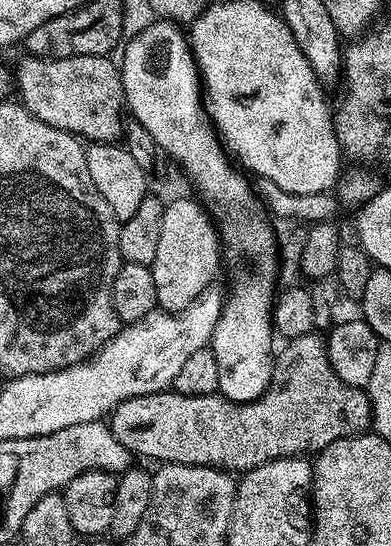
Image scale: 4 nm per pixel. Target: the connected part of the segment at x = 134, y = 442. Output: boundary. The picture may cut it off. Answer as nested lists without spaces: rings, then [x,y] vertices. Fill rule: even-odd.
[[[312,331],[310,333],[306,333],[305,335],[301,335],[300,337],[290,338],[286,342],[287,345],[283,350],[278,350],[277,356],[273,361],[273,368],[271,371],[271,382],[269,383],[269,387],[264,391],[260,397],[255,401],[231,401],[229,398],[220,395],[219,393],[210,393],[209,395],[181,395],[180,393],[176,393],[174,391],[164,391],[162,393],[150,393],[149,395],[141,395],[140,397],[134,397],[133,399],[125,399],[120,403],[115,409],[111,410],[109,414],[109,424],[111,426],[111,430],[113,431],[113,435],[118,439],[118,441],[123,444],[125,448],[130,451],[136,458],[139,457],[148,457],[149,460],[155,461],[154,463],[166,463],[172,465],[173,463],[181,463],[182,465],[204,465],[205,467],[213,467],[214,469],[225,469],[230,471],[235,475],[242,475],[247,472],[248,469],[256,469],[259,465],[264,465],[265,463],[269,463],[270,461],[276,461],[277,459],[281,459],[282,457],[302,457],[304,455],[318,455],[319,452],[325,447],[329,447],[329,443],[333,443],[337,439],[341,439],[342,437],[357,437],[361,433],[366,433],[368,430],[372,428],[371,423],[371,400],[367,398],[366,392],[362,388],[357,386],[349,386],[345,384],[335,373],[333,367],[330,365],[329,355],[327,354],[327,343],[326,340],[321,336],[318,337],[318,332]]]

